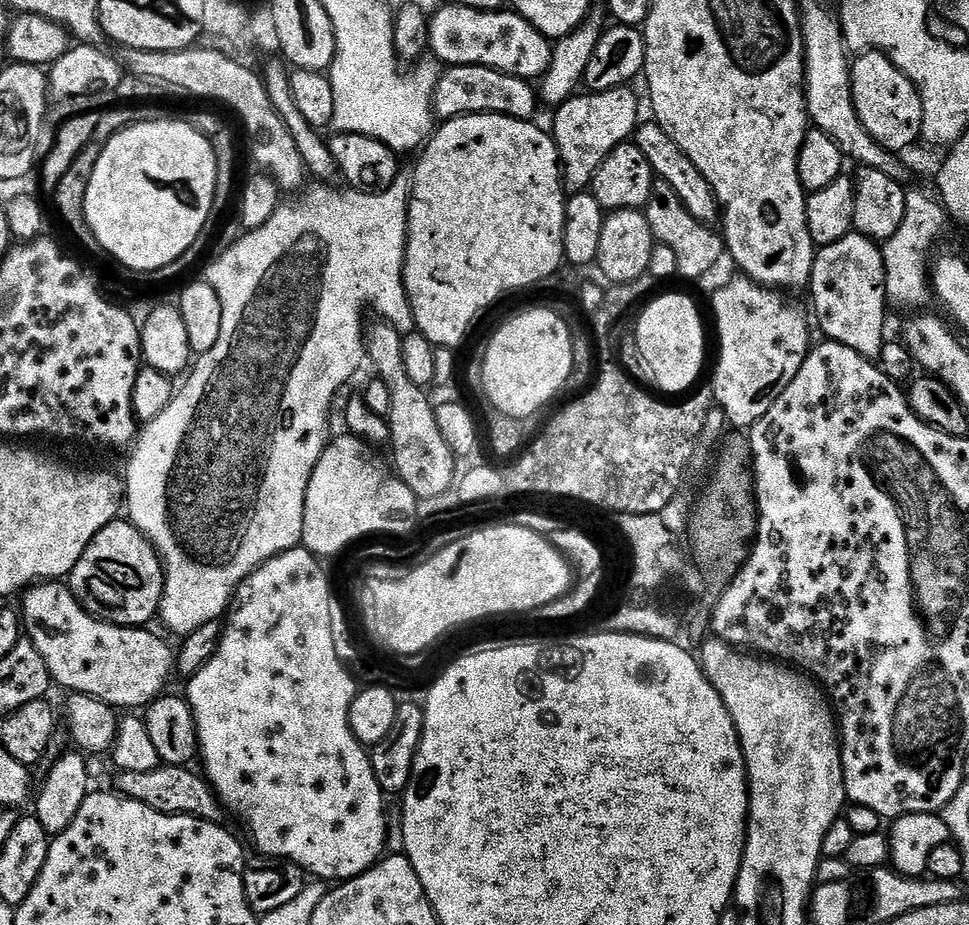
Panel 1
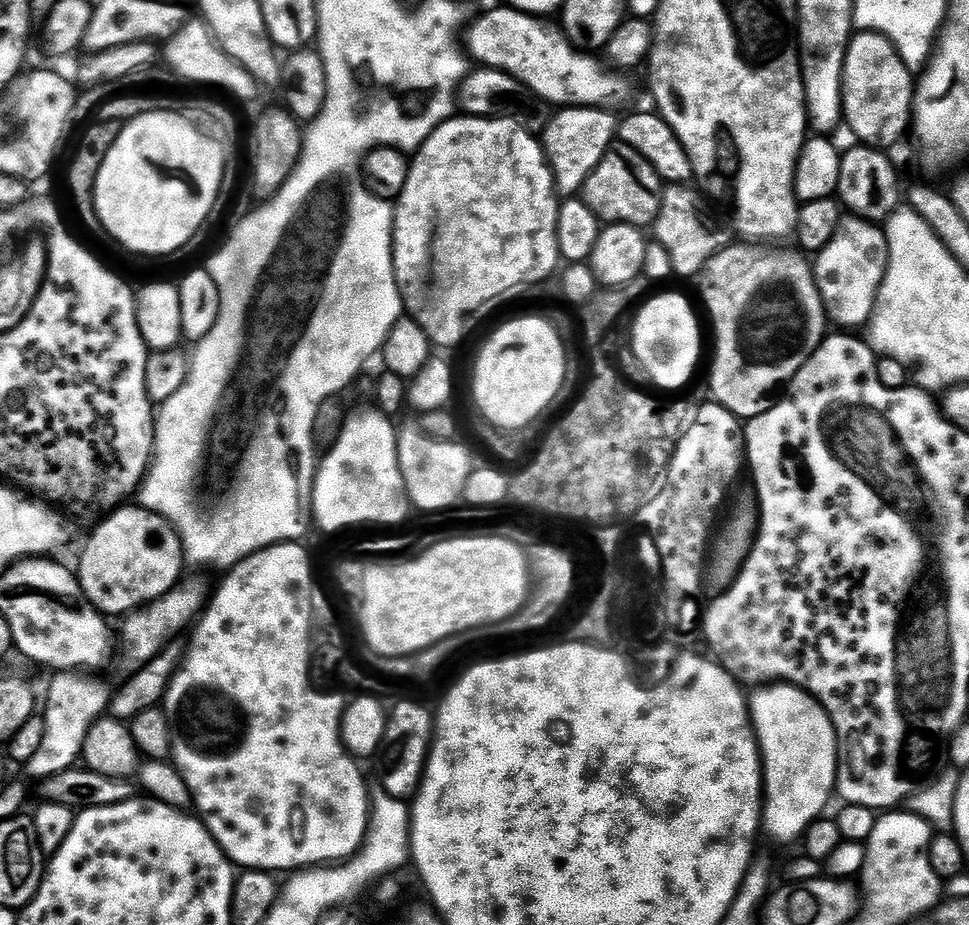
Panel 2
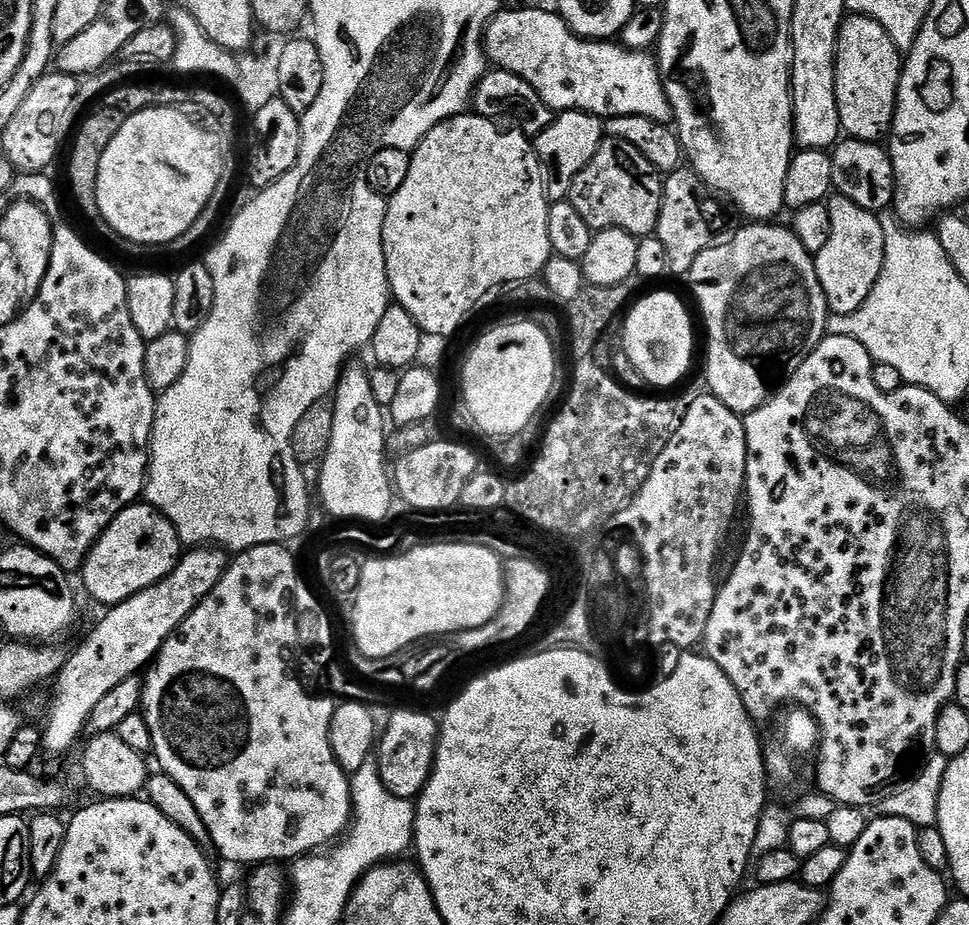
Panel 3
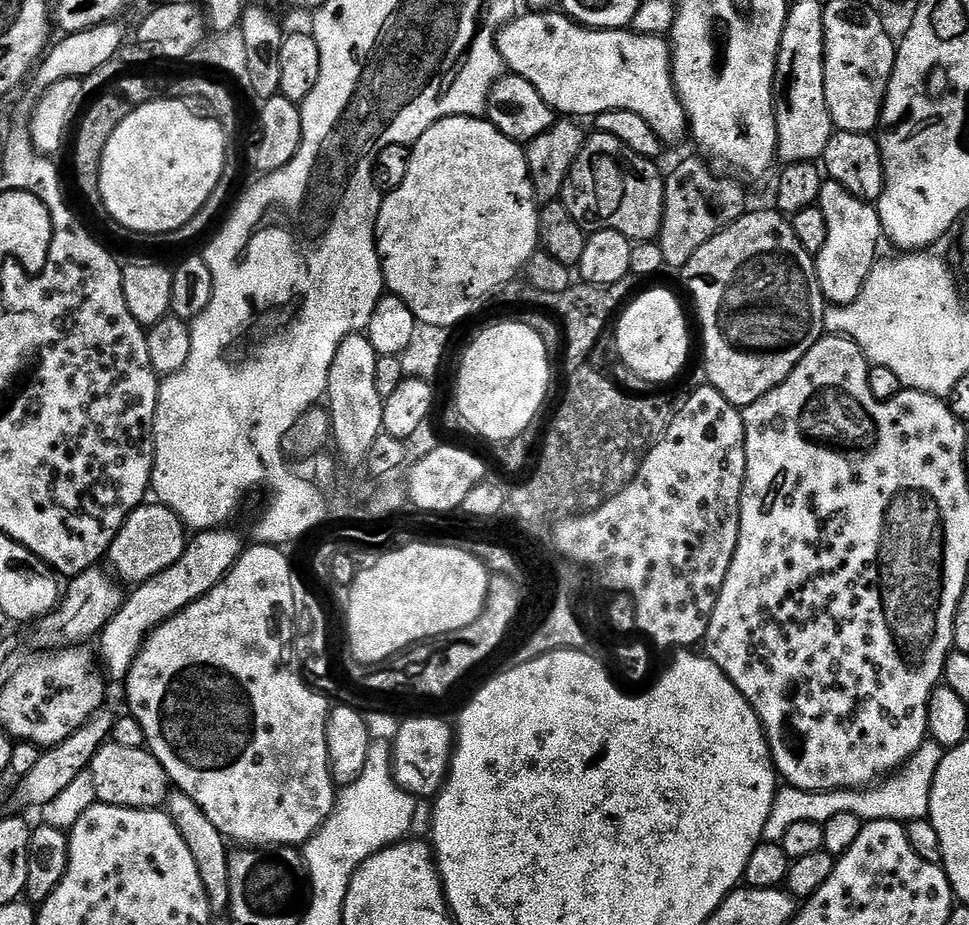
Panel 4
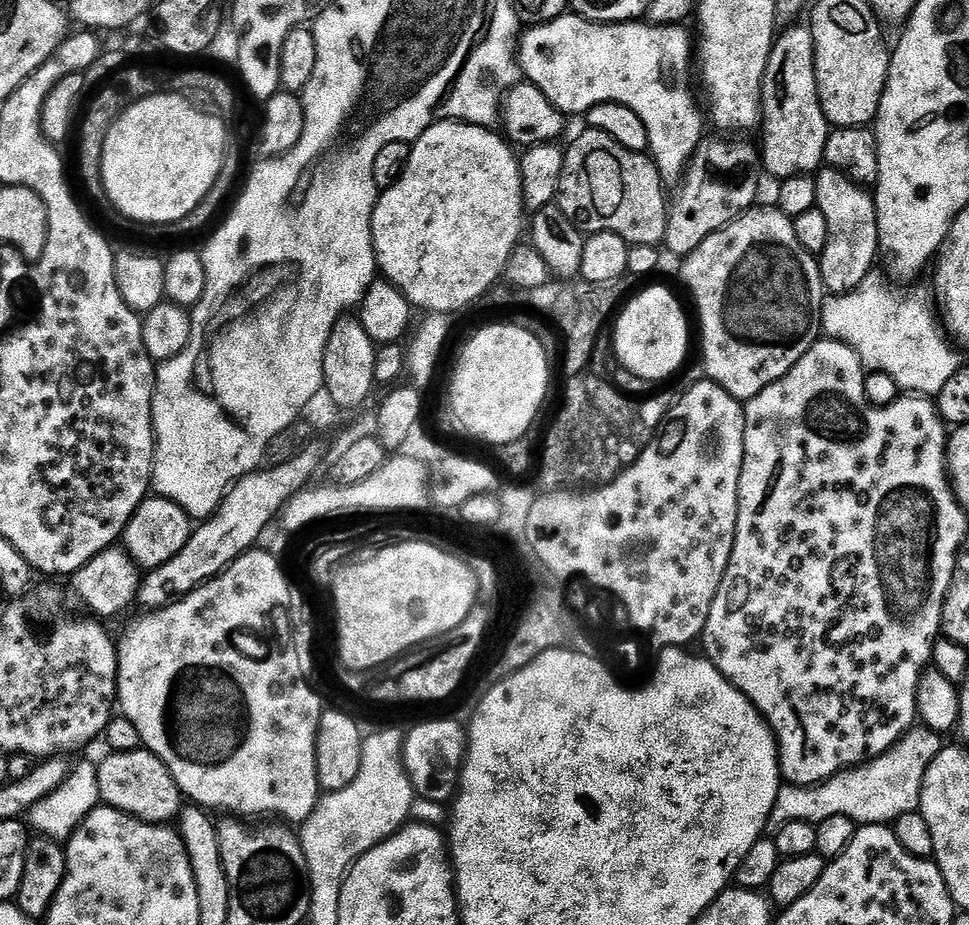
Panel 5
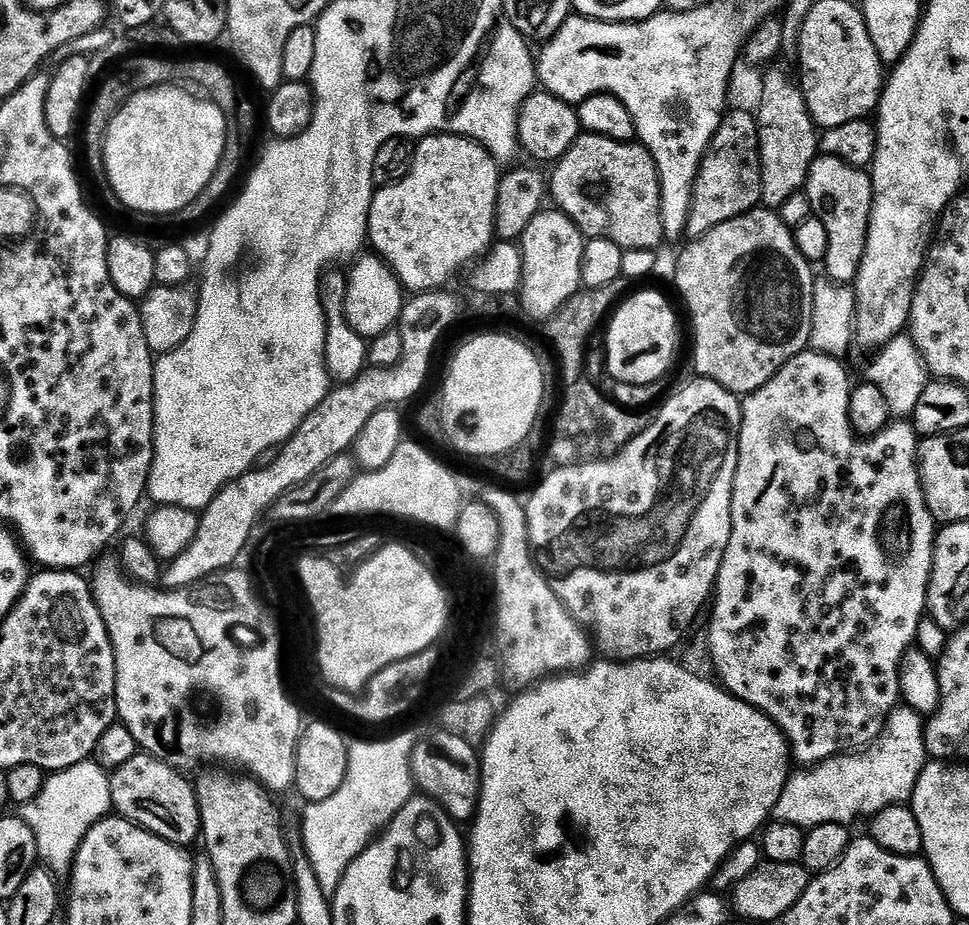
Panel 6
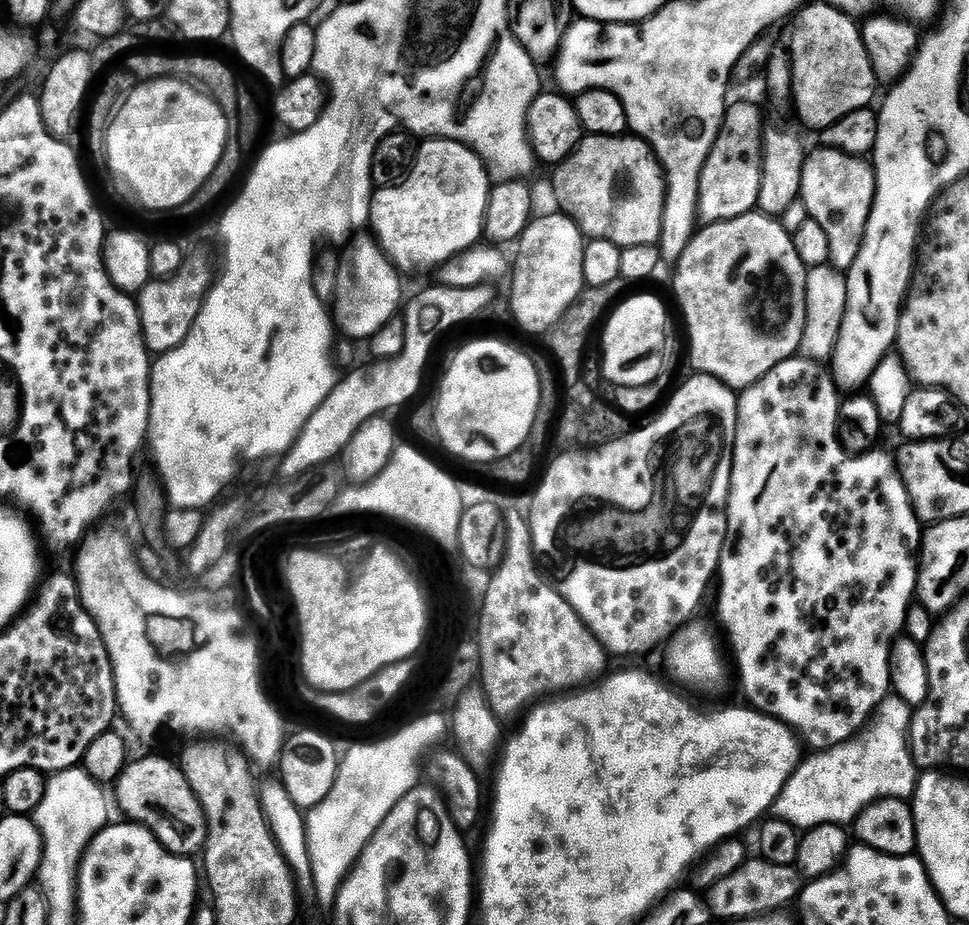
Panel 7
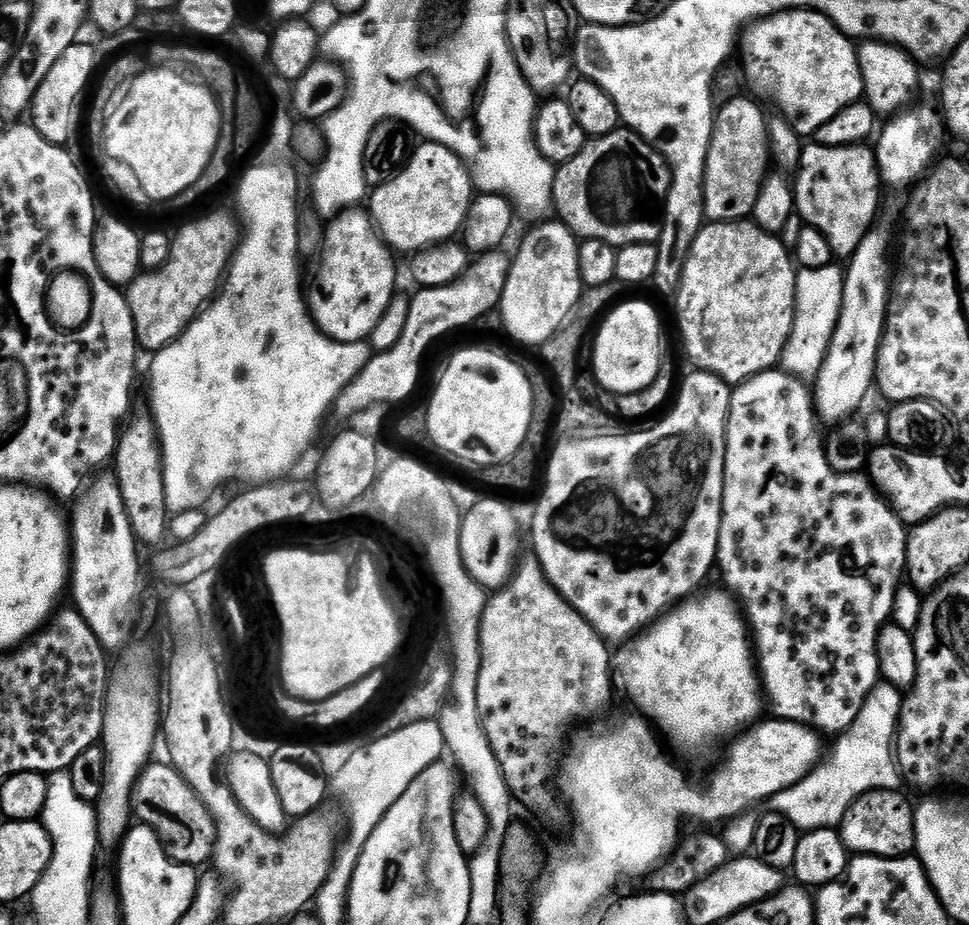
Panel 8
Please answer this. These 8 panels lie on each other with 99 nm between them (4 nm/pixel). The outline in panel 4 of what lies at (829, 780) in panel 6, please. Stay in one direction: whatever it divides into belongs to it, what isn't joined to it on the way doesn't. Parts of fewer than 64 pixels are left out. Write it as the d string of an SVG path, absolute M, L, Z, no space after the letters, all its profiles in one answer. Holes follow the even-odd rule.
M929 738L924 741L924 745L909 757L906 764L901 764L895 772L887 778L881 779L875 786L865 787L863 790L841 790L838 792L807 792L801 788L784 786L779 789L772 803L770 818L766 818L766 830L764 840L768 842L778 842L782 834L786 834L789 826L794 826L797 822L818 822L825 824L836 814L854 814L863 822L869 820L898 820L907 822L910 820L922 820L927 817L930 810L930 790L934 786L934 774L938 774L938 766L942 762L946 749L935 740Z

